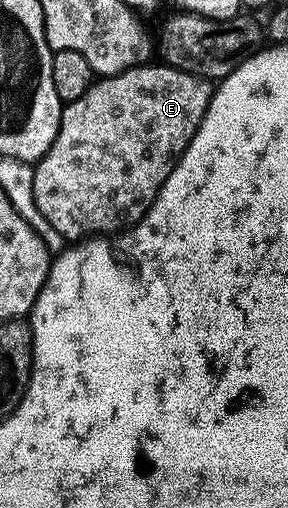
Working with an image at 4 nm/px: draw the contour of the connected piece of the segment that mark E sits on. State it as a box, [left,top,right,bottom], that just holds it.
[34,64,214,243]

